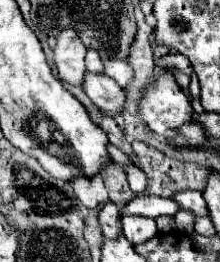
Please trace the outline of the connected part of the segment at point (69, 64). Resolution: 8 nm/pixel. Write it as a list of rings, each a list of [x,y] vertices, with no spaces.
[[[63,29],[57,37],[57,47],[53,51],[59,79],[71,85],[83,87],[85,79],[85,45],[73,29]]]

